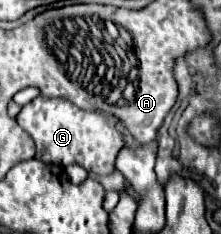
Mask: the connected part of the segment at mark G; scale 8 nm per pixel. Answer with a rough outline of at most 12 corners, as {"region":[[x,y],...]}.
{"region":[[38,96],[16,120],[38,160],[116,170],[124,136],[102,114]]}

